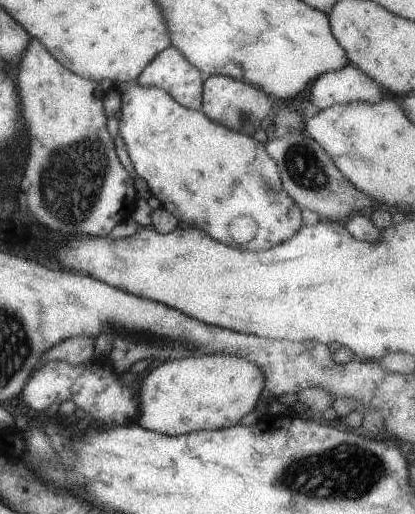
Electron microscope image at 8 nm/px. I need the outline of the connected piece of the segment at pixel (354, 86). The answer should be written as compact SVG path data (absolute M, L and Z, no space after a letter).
M351 63L344 64L341 68L331 69L320 74L311 82L307 99L317 106L319 110L333 106L334 104L345 104L348 102L376 103L381 100L379 85L364 72L361 72Z

